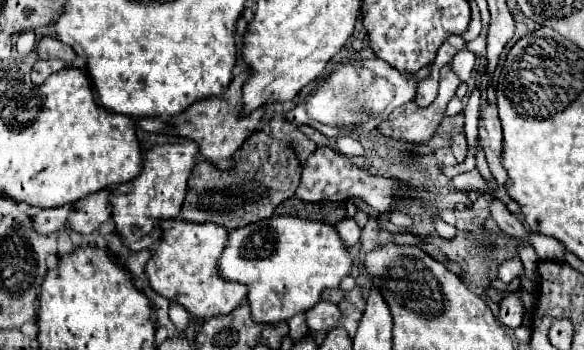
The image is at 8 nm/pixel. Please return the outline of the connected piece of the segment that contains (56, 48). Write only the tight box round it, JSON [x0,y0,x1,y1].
[37,36,75,66]

